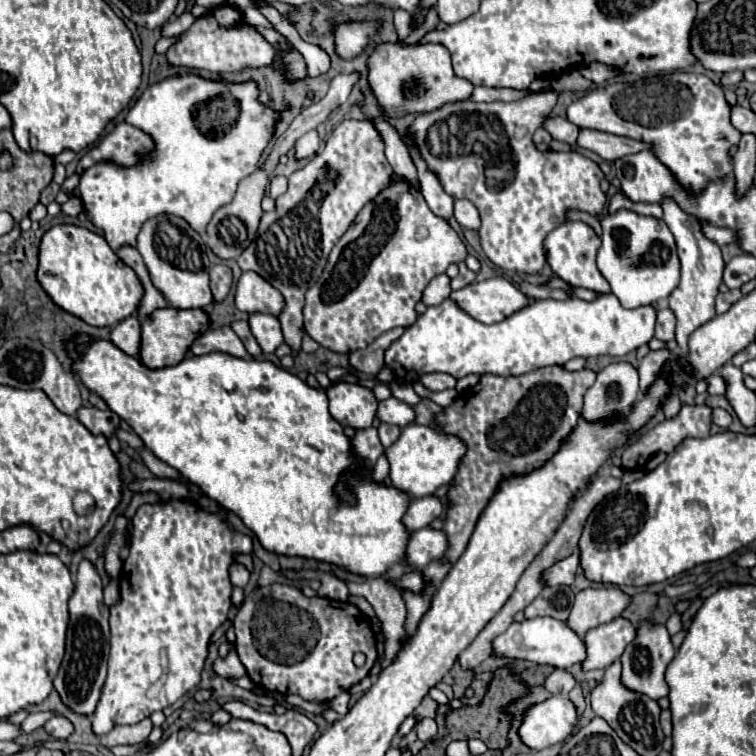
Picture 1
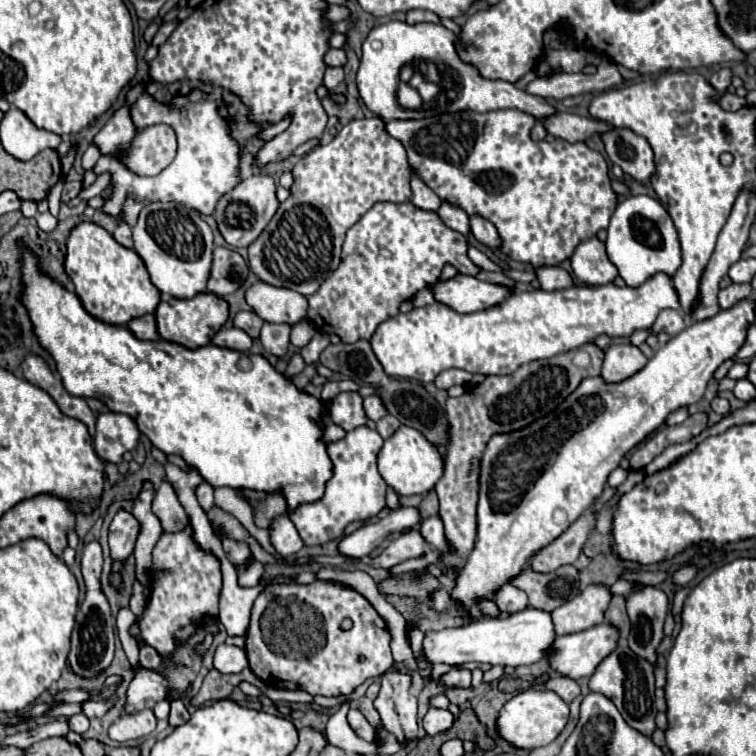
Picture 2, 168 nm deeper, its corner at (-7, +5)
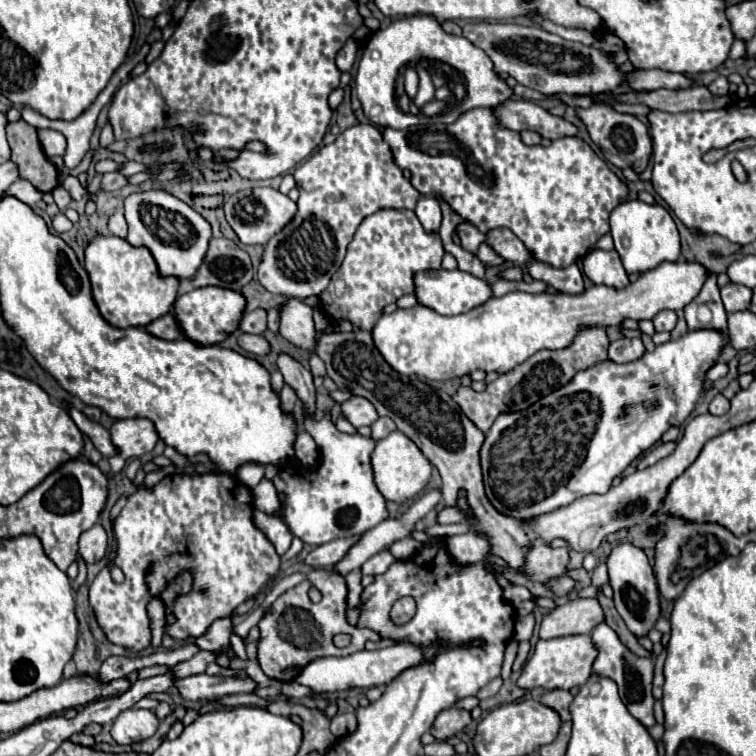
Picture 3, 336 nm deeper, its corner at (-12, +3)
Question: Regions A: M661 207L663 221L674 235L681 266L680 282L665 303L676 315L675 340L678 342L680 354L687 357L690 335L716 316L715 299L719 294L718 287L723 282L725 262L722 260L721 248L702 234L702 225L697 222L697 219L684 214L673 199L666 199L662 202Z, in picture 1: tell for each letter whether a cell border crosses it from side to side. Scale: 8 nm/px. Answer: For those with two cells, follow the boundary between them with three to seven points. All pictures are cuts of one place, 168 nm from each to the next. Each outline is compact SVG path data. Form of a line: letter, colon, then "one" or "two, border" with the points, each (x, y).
A: one

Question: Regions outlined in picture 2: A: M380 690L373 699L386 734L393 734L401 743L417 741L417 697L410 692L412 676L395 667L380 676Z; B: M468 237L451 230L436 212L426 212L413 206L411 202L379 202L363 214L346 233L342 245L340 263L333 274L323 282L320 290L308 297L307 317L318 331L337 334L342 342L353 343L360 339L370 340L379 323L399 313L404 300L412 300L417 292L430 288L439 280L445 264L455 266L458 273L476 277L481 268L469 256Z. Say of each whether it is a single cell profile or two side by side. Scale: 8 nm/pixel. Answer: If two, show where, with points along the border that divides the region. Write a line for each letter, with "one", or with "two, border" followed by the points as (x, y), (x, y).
A: one
B: one

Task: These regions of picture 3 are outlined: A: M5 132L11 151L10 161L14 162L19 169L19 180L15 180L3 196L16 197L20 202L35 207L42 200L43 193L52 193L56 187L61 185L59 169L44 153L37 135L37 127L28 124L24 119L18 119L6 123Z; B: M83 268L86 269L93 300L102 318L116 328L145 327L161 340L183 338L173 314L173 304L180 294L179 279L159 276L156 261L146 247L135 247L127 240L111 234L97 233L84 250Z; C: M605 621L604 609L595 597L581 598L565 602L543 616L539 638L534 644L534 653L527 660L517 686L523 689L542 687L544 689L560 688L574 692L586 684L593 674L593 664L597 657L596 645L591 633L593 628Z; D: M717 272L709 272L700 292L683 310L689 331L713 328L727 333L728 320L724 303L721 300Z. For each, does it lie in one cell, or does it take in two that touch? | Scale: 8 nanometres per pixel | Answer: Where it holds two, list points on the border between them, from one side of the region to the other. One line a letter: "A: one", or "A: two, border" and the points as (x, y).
A: two, border (19, 179), (23, 178), (29, 181), (42, 193)
B: two, border (171, 310), (156, 317), (144, 326)
C: two, border (590, 635), (584, 633), (561, 635), (545, 639), (539, 638)
D: one

